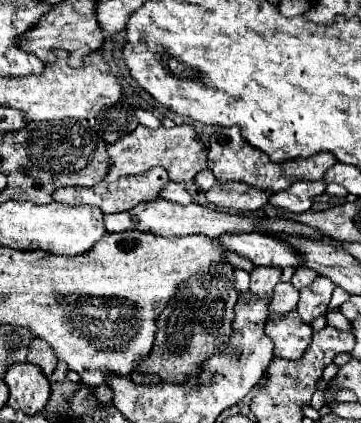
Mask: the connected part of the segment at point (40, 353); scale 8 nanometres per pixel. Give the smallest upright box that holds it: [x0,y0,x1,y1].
[27,338,57,376]

